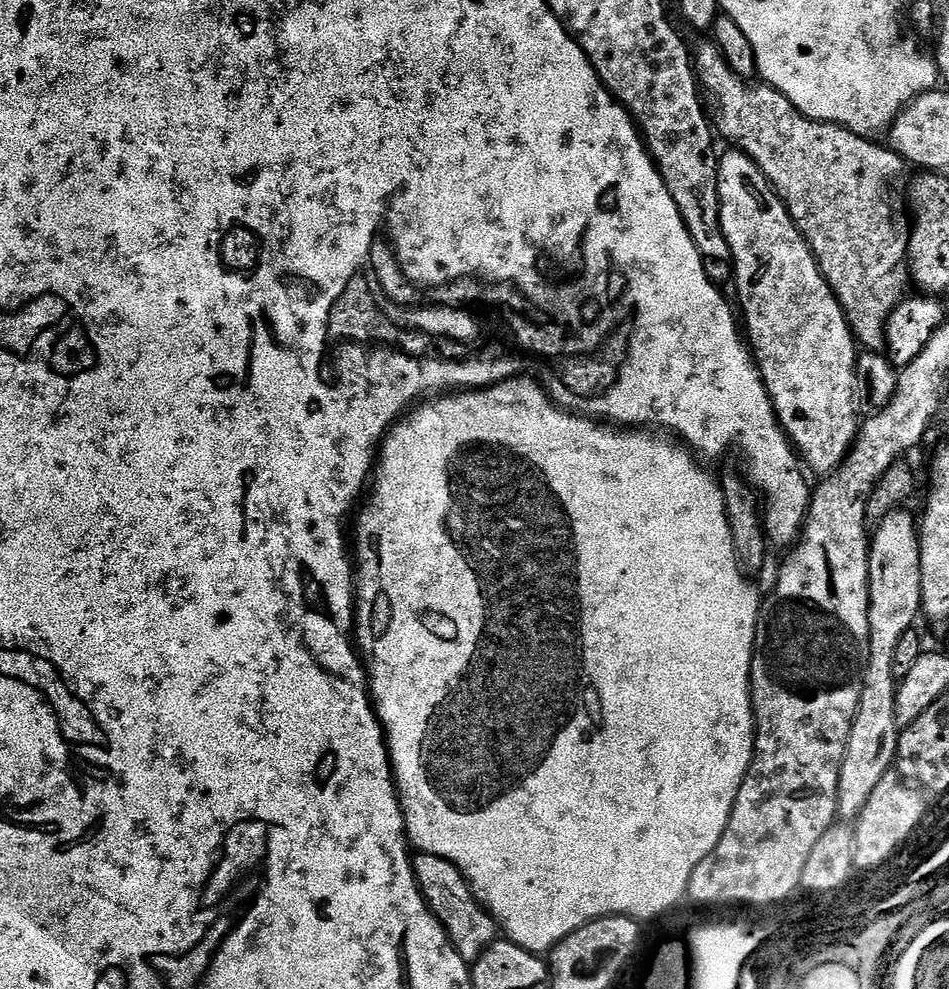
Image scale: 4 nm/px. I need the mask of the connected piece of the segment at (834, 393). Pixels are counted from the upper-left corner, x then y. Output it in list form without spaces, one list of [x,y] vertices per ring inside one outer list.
[[[728,150],[725,156],[723,153],[716,169],[720,221],[726,234],[726,242],[730,242],[731,267],[736,267],[736,292],[740,295],[741,308],[739,311],[742,313],[742,324],[746,329],[754,359],[760,369],[760,377],[764,380],[768,397],[772,399],[780,427],[792,441],[799,459],[806,465],[809,473],[817,472],[817,477],[827,478],[848,457],[862,423],[862,416],[856,413],[858,341],[844,316],[844,307],[820,273],[816,259],[808,249],[807,240],[794,226],[786,206],[780,201],[780,195],[773,190],[766,174],[762,174],[759,166],[745,152],[739,150]]]

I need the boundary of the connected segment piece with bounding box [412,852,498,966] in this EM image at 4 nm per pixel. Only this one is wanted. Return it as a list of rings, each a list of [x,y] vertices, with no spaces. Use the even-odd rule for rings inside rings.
[[[420,852],[413,859],[412,869],[428,909],[440,919],[441,926],[446,930],[450,942],[456,947],[460,957],[469,966],[475,964],[476,959],[498,938],[498,925],[495,918],[477,900],[468,885],[468,879],[461,874],[458,866],[454,866],[446,858],[438,858],[429,852]]]

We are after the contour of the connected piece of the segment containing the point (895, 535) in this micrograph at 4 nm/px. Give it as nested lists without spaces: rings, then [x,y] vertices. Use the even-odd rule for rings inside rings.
[[[897,510],[886,514],[875,525],[870,536],[868,549],[868,617],[870,618],[870,654],[868,665],[864,671],[864,689],[856,717],[850,730],[848,749],[842,762],[840,771],[840,803],[838,812],[845,821],[852,822],[860,815],[866,806],[870,794],[882,782],[886,773],[893,771],[896,759],[898,725],[896,723],[896,686],[897,679],[894,674],[894,650],[898,650],[898,642],[902,642],[902,634],[910,630],[917,623],[916,615],[922,612],[920,599],[922,586],[920,585],[920,534],[918,520],[914,515]]]

